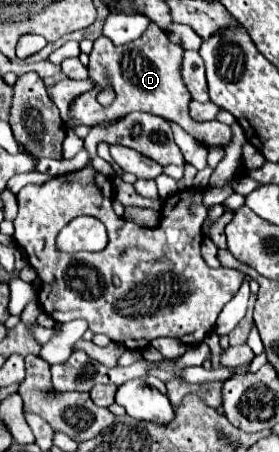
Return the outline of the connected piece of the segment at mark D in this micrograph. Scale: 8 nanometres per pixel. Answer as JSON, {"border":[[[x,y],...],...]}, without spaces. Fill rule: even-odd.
{"border":[[[151,24],[149,30],[145,30],[145,34],[137,42],[129,42],[127,46],[115,46],[107,36],[99,36],[93,44],[93,50],[89,54],[89,66],[87,66],[89,78],[93,80],[95,86],[75,100],[75,110],[71,110],[71,120],[77,124],[93,126],[97,122],[115,120],[129,112],[141,110],[141,112],[157,114],[167,120],[175,120],[179,126],[183,126],[183,130],[187,130],[197,142],[205,146],[227,146],[231,141],[230,126],[221,124],[219,120],[197,122],[191,118],[189,114],[191,94],[185,88],[181,76],[181,64],[183,64],[183,48],[173,44],[157,24]],[[107,82],[113,86],[117,98],[111,106],[101,106],[97,102],[97,94],[107,86]]]}

